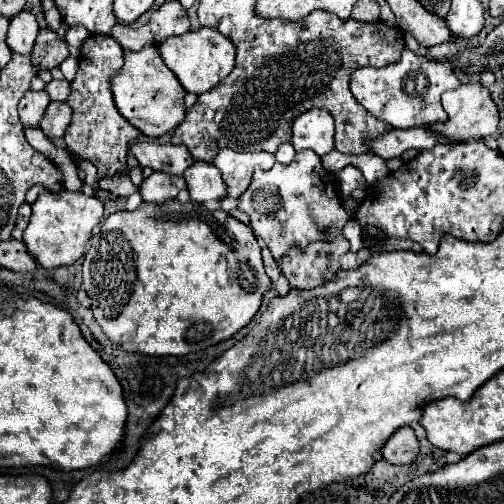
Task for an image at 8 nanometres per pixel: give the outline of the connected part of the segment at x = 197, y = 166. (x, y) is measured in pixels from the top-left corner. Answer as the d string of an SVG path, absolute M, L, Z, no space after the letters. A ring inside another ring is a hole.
M193 162L183 172L183 178L193 202L221 200L225 196L225 182L221 180L221 172L209 162Z

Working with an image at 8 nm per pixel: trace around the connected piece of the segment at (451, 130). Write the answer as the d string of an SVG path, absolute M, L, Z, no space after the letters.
M465 84L455 90L449 90L443 94L443 108L447 112L447 122L429 124L425 128L441 134L443 138L455 140L455 142L469 142L475 138L485 138L497 132L499 124L499 112L495 102L491 100L491 94L481 84Z

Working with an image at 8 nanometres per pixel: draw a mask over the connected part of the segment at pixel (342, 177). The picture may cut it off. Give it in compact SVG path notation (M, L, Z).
M345 166L341 172L337 172L337 178L339 178L339 194L341 194L341 198L351 196L351 192L355 188L365 184L361 170L355 168L355 166Z

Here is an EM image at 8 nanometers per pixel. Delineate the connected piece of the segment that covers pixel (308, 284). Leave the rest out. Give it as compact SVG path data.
M335 228L327 230L329 242L313 242L309 248L289 248L281 260L283 276L291 288L309 290L335 278L339 270L339 258L349 252L347 238Z

